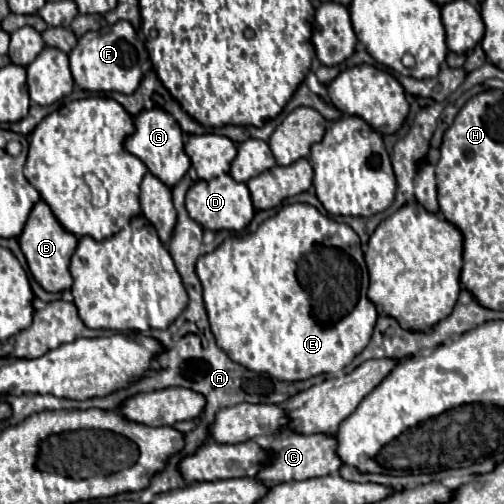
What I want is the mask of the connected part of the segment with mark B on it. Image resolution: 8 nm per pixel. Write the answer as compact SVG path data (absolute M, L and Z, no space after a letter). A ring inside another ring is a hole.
M38 201L34 205L18 243L28 261L28 269L32 273L32 277L44 291L60 293L60 291L66 291L72 287L72 275L70 275L68 265L70 265L70 257L78 245L78 239L58 223L58 219L54 217L54 213L50 211L50 207L44 201Z

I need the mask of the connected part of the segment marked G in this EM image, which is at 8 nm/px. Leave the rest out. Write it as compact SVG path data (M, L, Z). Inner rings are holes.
M162 109L142 111L142 115L138 115L134 121L136 121L136 131L126 139L126 149L132 155L136 155L148 167L148 171L154 177L158 177L164 185L174 187L186 175L186 171L190 169L190 159L184 153L184 133L182 133L182 129Z

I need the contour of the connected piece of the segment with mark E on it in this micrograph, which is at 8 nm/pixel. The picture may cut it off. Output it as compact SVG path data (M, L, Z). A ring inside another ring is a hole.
M306 203L284 205L274 217L266 219L258 227L256 233L244 235L244 237L230 237L230 239L226 239L216 251L212 251L208 255L202 255L198 259L196 275L198 275L200 283L202 283L204 307L206 307L210 329L212 329L212 333L216 337L218 347L222 351L226 351L232 361L244 365L246 369L256 371L256 373L268 373L270 377L276 377L280 381L304 381L304 379L310 379L310 377L320 375L320 373L336 373L336 371L344 369L368 345L368 341L372 337L372 329L374 329L376 319L378 319L376 307L366 297L366 291L368 291L368 269L366 269L366 263L364 263L364 255L362 255L362 247L360 247L358 235L348 225L338 223L338 221L322 215L318 209L314 209L312 205L306 205Z

